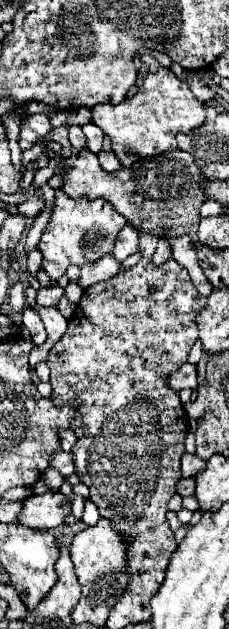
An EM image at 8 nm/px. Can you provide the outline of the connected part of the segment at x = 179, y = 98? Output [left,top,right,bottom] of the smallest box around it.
[92,54,206,166]

